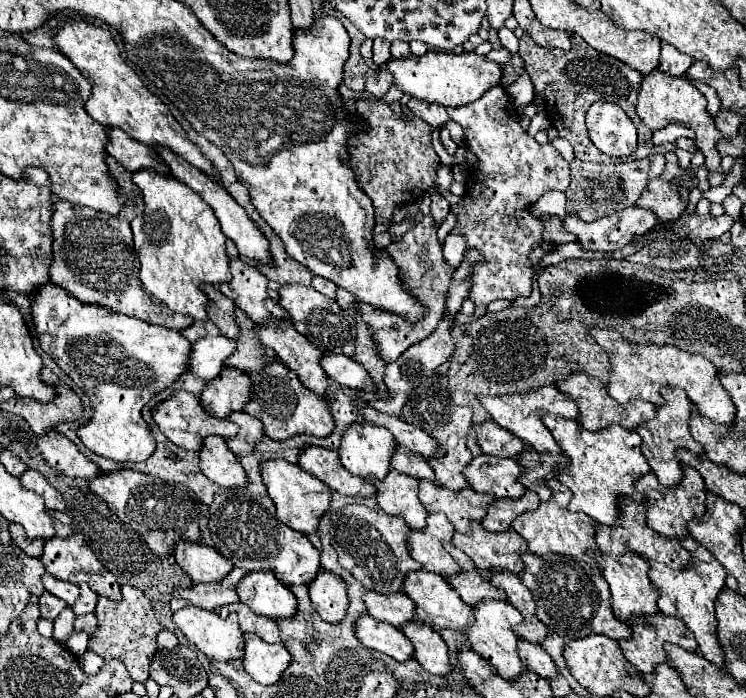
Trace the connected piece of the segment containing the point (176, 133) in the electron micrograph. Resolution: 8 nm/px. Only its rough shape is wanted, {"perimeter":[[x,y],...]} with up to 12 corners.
{"perimeter":[[66,21],[58,51],[92,83],[84,109],[222,183],[108,29]]}

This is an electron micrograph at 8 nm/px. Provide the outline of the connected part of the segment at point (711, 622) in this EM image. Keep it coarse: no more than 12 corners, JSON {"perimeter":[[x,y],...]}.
{"perimeter":[[692,537],[684,571],[652,563],[664,615],[680,617],[724,675],[714,601],[726,569]]}

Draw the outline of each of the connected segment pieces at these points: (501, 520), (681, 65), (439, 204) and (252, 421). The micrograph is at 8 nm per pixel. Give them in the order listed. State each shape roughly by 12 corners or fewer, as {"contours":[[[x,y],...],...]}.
{"contours":[[[534,491],[520,499],[496,499],[490,505],[482,527],[504,533],[512,521],[534,511],[540,499]],[[662,41],[660,71],[682,77],[692,57]],[[432,193],[432,215],[442,223],[450,211],[450,203],[438,193]],[[244,413],[228,419],[240,427],[226,441],[238,457],[250,455],[264,437],[260,419]]]}

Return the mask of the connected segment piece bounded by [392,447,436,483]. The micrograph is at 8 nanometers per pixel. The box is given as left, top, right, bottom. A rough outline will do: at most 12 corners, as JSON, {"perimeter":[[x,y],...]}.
{"perimeter":[[398,447],[392,469],[436,483],[424,457]]}

